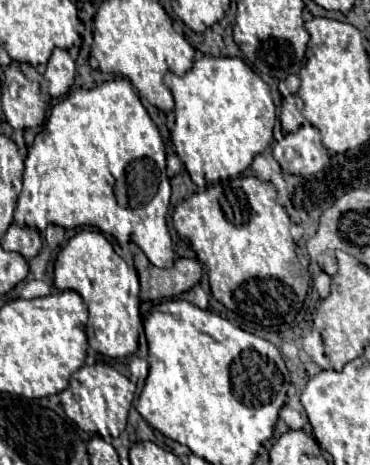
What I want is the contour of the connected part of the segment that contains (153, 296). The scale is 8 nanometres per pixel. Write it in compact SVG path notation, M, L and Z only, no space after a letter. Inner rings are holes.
M132 244L134 266L140 278L140 298L148 300L168 300L194 288L202 278L202 266L198 260L178 258L172 268L156 268L144 256L144 252Z

